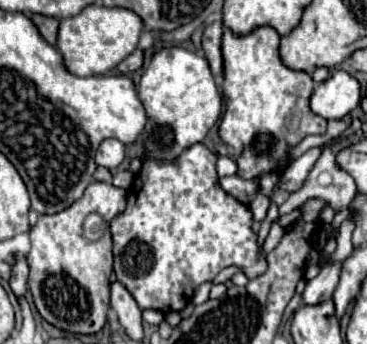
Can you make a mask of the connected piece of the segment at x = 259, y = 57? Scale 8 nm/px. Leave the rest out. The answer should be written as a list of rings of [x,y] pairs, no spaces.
[[[262,26],[246,36],[234,36],[228,28],[222,38],[226,112],[220,122],[220,138],[234,150],[238,176],[244,180],[282,170],[282,160],[304,136],[324,134],[326,120],[308,106],[314,82],[306,72],[290,70],[278,56],[280,36],[274,28]]]

